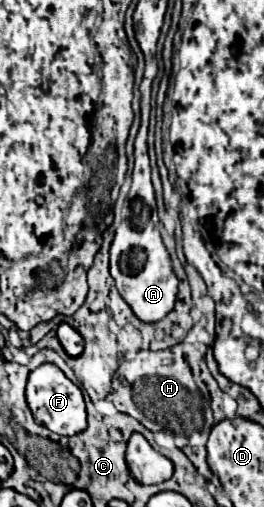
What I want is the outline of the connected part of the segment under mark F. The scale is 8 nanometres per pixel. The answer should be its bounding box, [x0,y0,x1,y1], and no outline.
[26,363,86,435]

